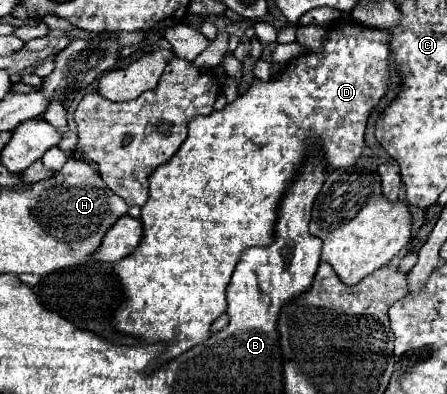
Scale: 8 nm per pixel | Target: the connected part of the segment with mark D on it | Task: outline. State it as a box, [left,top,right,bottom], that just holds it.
[112,21,388,363]

